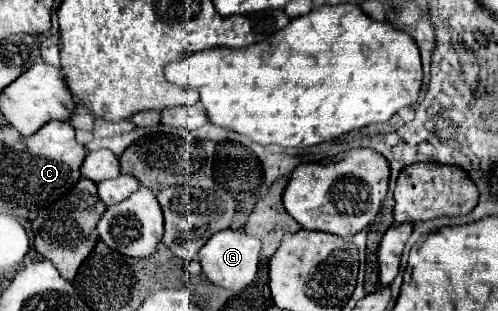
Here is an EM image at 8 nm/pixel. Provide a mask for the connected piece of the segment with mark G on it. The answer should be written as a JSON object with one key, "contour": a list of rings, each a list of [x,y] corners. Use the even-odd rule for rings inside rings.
{"contour":[[[225,229],[221,233],[215,233],[201,249],[199,249],[199,263],[203,269],[203,275],[219,285],[225,287],[229,291],[243,291],[255,277],[257,277],[257,269],[259,269],[259,251],[261,251],[261,241],[257,241],[257,237],[239,233],[239,231],[231,231]]]}

